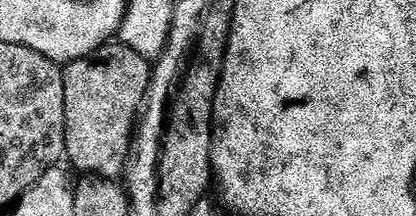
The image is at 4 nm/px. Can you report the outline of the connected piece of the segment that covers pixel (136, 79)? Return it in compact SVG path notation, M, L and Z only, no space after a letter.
M115 43L107 44L105 47L98 50L92 57L85 57L79 61L71 61L65 66L62 78L64 79L64 131L66 132L66 155L65 160L71 161L76 168L79 169L79 174L82 175L97 175L103 179L118 179L125 174L127 164L130 160L132 152L132 138L136 132L136 122L140 117L140 110L143 108L144 102L147 100L150 92L150 83L152 80L152 68L141 57L139 50L129 43L121 43L122 45L114 45Z

